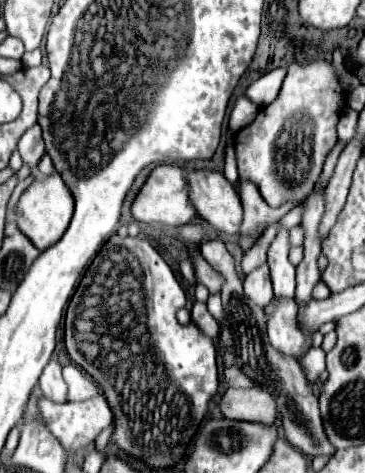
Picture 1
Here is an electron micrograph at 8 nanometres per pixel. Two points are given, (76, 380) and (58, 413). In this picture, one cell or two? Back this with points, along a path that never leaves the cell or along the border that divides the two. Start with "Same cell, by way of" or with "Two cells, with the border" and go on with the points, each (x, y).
Two cells, with the border (68, 401), (83, 401), (94, 398), (96, 395), (104, 395)

